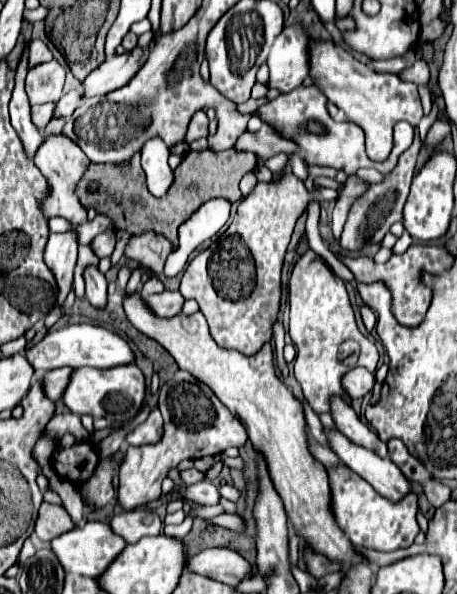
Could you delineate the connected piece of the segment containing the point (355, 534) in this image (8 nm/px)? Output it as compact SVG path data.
M345 466L335 470L327 470L333 490L333 512L337 516L337 524L347 530L349 540L359 548L391 552L399 548L409 548L419 534L417 524L417 496L411 494L403 504L391 504L383 496L379 496L371 484L367 484L361 476L351 472Z

